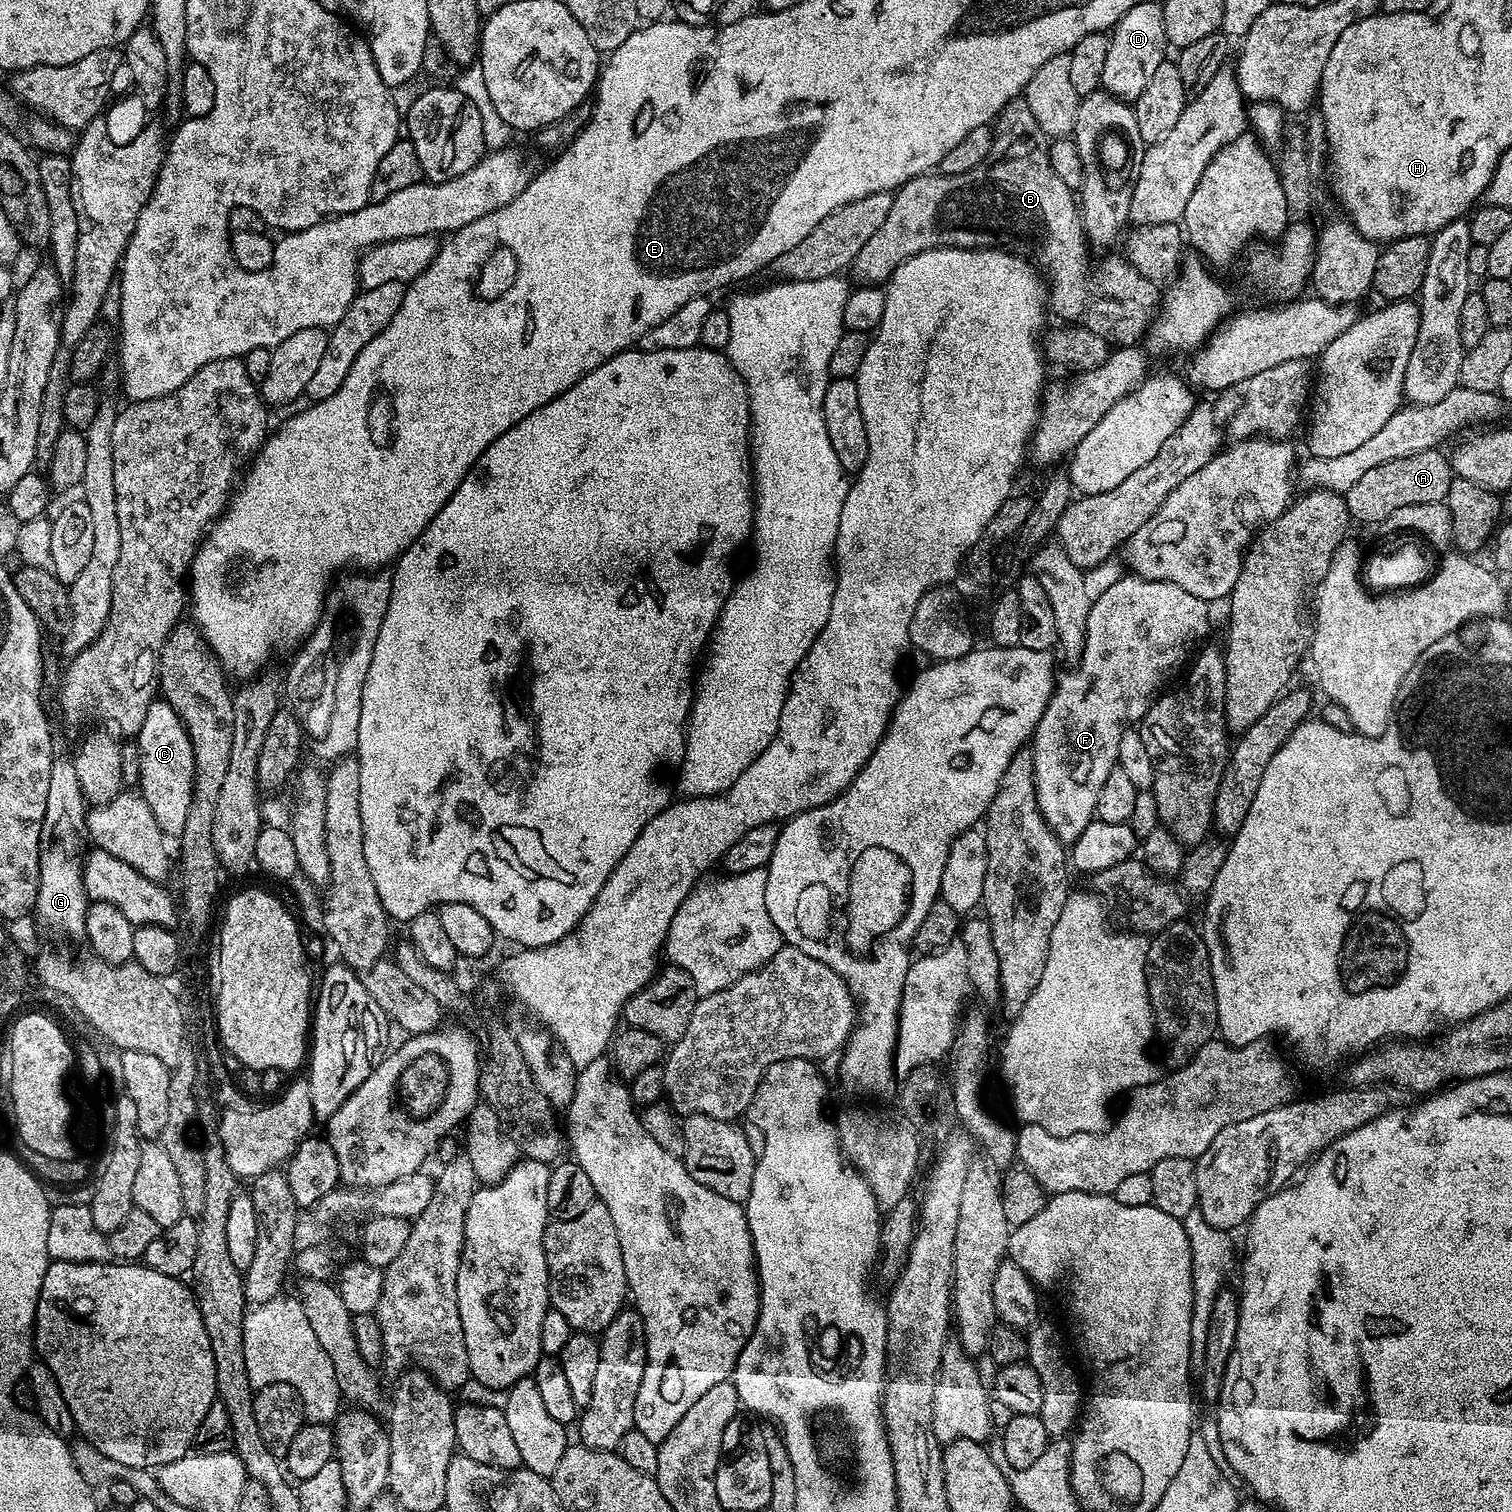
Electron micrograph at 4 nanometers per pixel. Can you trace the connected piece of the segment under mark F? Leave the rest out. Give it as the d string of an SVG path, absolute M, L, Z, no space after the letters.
M1131 574L1121 575L1120 580L1114 582L1114 586L1110 586L1110 590L1106 590L1106 594L1102 594L1098 599L1093 600L1090 618L1086 622L1086 642L1079 661L1075 666L1069 667L1072 669L1065 676L1063 673L1057 679L1056 690L1053 692L1030 741L1038 810L1046 822L1046 826L1050 826L1050 830L1060 839L1061 844L1070 846L1078 838L1078 834L1082 834L1082 830L1086 830L1086 826L1092 824L1096 814L1096 807L1098 806L1098 793L1102 790L1102 782L1106 782L1106 774L1110 774L1110 770L1117 767L1118 742L1120 741L1121 732L1125 731L1127 725L1124 723L1127 720L1143 721L1145 714L1148 713L1149 706L1157 699L1158 693L1161 691L1160 683L1163 682L1164 676L1178 671L1184 663L1185 667L1189 663L1190 657L1197 651L1198 646L1207 641L1204 639L1208 636L1208 608L1210 608L1209 601L1194 598L1194 594L1190 594L1187 590L1182 590L1182 586L1174 586L1174 582L1147 580L1141 576Z

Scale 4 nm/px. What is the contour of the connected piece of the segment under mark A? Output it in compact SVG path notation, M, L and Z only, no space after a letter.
M1431 448L1422 454L1410 454L1410 458L1398 458L1394 462L1382 462L1382 466L1374 466L1374 470L1369 470L1360 481L1350 486L1348 492L1343 493L1349 517L1353 521L1361 520L1364 524L1379 526L1401 506L1447 501L1454 473L1451 459L1442 453L1443 451Z

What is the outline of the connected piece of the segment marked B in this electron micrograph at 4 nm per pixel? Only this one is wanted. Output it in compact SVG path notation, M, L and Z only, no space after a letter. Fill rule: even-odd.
M1017 98L1009 102L994 124L992 134L992 149L989 150L987 158L978 166L974 166L968 173L962 174L925 174L919 177L918 184L916 180L908 180L899 188L895 189L892 197L892 205L890 206L890 214L886 214L886 222L882 222L882 226L878 226L878 234L874 234L874 238L870 238L870 242L866 242L866 246L862 246L862 250L858 250L858 258L850 265L850 272L857 276L859 283L864 286L880 286L892 277L892 271L902 262L906 262L906 258L910 258L914 254L922 254L926 250L934 250L935 248L995 248L997 246L1004 249L1005 252L1015 252L1017 254L1029 254L1033 265L1042 273L1043 279L1046 281L1046 304L1056 316L1061 316L1061 321L1071 322L1073 325L1085 328L1086 330L1094 330L1094 334L1098 334L1098 338L1106 338L1106 342L1110 346L1136 346L1145 339L1146 333L1152 327L1153 320L1156 319L1157 311L1160 307L1162 299L1161 289L1158 287L1157 281L1146 278L1142 274L1138 274L1138 270L1123 255L1108 256L1112 254L1104 254L1100 260L1100 264L1096 264L1092 268L1092 264L1088 261L1088 252L1090 253L1090 245L1087 236L1084 235L1084 224L1080 221L1080 210L1077 201L1074 199L1073 189L1066 186L1066 182L1062 182L1062 178L1058 178L1058 174L1054 174L1054 166L1050 166L1050 154L1048 153L1049 137L1044 135L1042 129L1038 126L1038 122L1034 119L1034 114L1030 114L1030 106L1026 106L1023 98Z

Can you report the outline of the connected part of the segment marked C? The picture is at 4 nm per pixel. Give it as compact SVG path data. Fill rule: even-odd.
M163 698L152 701L146 710L146 722L138 733L140 749L139 795L144 797L150 814L164 831L165 837L179 837L182 826L186 826L186 810L190 810L192 783L194 782L194 750L188 732L180 721L180 715Z

